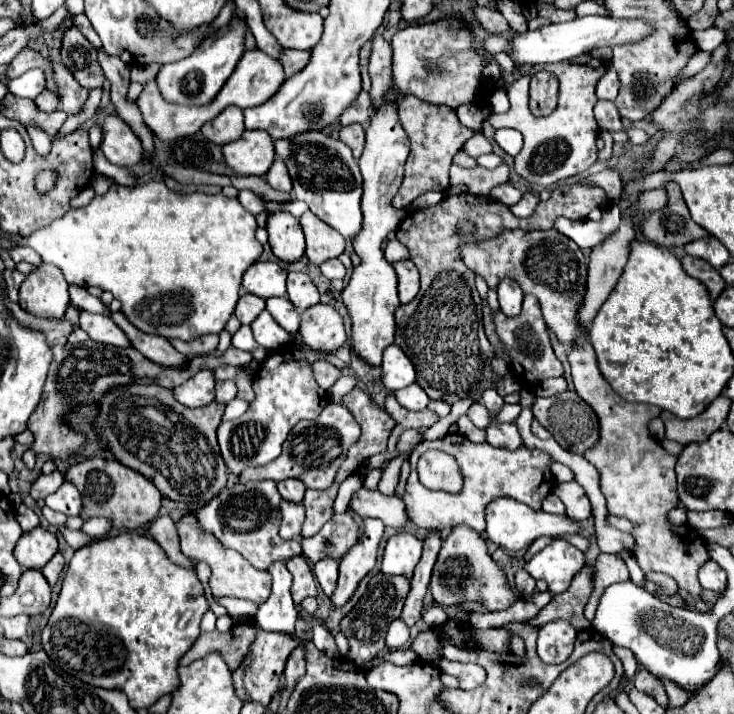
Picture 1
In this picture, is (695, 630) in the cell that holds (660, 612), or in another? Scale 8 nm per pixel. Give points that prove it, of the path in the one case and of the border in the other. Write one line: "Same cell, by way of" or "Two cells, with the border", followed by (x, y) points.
Same cell, by way of (692, 631)

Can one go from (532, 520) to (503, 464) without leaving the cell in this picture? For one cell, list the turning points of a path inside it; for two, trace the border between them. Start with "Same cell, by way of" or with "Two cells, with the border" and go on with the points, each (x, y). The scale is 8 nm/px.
Two cells, with the border (484, 533), (486, 528), (485, 508), (495, 498), (514, 498), (523, 504), (527, 504), (533, 510), (539, 511), (542, 509)

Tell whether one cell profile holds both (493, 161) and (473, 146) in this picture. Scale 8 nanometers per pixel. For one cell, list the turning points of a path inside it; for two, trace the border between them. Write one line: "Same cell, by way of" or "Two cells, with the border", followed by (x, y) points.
Two cells, with the border (477, 159), (478, 157), (490, 154), (492, 151)

